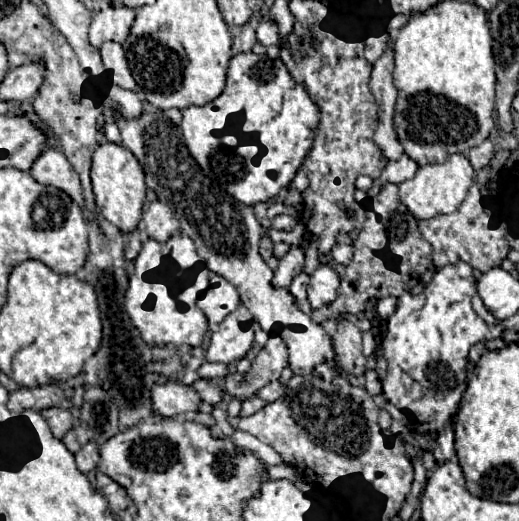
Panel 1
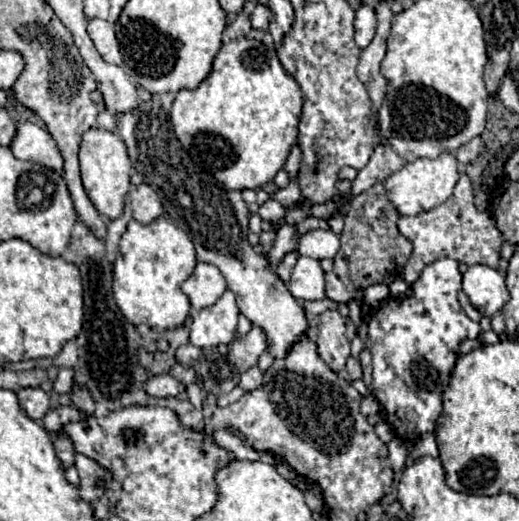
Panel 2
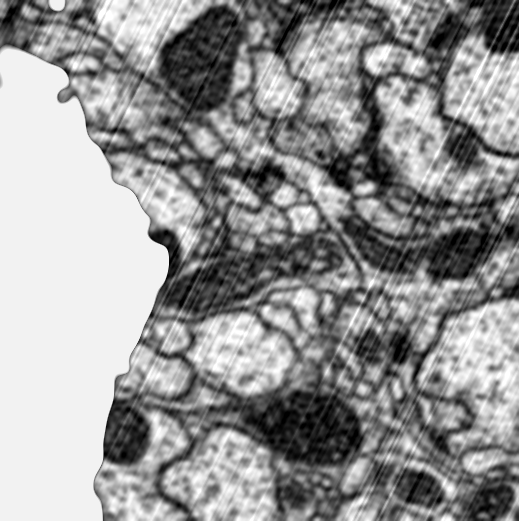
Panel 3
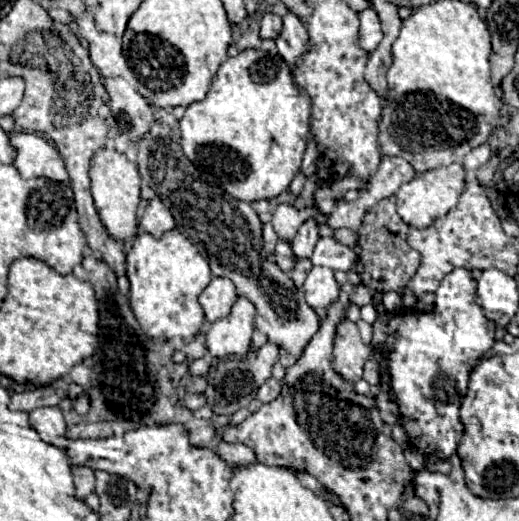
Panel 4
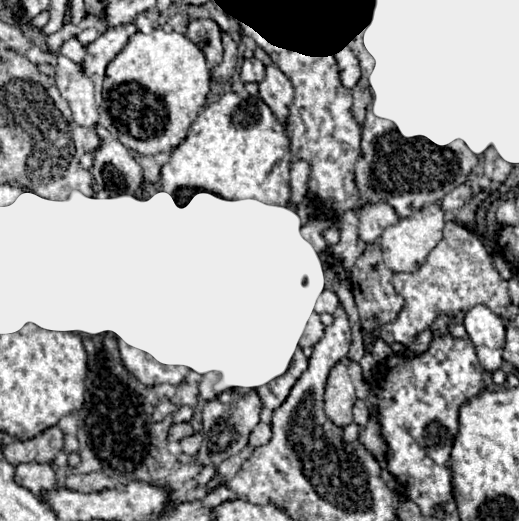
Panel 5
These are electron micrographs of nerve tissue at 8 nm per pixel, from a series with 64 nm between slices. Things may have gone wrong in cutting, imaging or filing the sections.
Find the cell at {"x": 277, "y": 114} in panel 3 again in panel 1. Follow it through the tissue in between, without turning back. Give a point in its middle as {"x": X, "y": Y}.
{"x": 437, "y": 189}

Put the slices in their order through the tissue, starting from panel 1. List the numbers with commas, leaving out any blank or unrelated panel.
1, 2, 4, 5, 3

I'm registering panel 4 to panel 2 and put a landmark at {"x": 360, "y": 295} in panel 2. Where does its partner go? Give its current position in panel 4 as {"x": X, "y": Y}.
{"x": 376, "y": 304}

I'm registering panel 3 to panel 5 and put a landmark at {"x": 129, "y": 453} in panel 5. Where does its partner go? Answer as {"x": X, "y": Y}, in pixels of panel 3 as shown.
{"x": 340, "y": 430}

